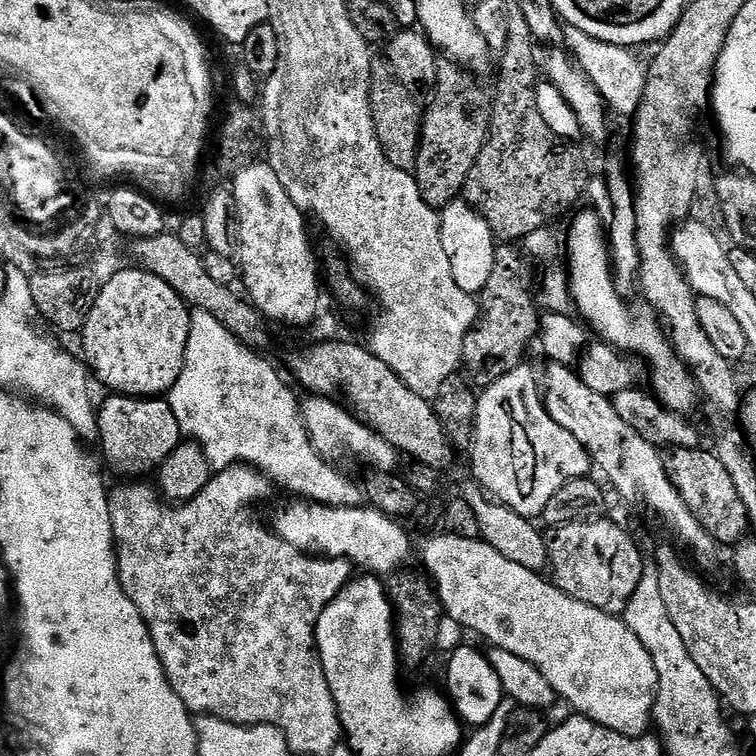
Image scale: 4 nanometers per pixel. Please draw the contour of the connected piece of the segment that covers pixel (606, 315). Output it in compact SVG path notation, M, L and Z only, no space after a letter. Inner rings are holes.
M580 218L574 221L568 232L566 275L575 311L580 311L584 315L583 323L592 332L600 332L599 339L611 344L617 352L631 354L633 357L641 356L652 371L650 388L656 399L671 412L688 414L698 404L698 389L692 373L672 349L672 341L669 340L661 321L648 310L631 312L628 309L629 301L618 294L613 280L605 229L597 219L591 219Z

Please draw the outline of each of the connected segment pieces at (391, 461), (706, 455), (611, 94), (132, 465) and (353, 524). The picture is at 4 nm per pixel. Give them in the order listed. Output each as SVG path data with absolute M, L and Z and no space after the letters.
M315 394L309 395L307 399L308 401L305 399L302 404L304 425L310 442L320 457L336 466L343 465L343 460L352 459L357 460L360 464L365 464L365 469L368 470L385 474L397 471L398 453L396 448L390 446L390 442L386 442L386 438L382 438L373 428L368 427L359 416L349 411L339 399Z
M703 447L694 450L685 448L670 448L663 453L664 469L690 510L694 519L707 530L709 536L717 545L729 544L735 546L749 535L748 515L746 506L742 506L742 498L738 498L738 489L734 486L734 480L730 474L726 474L726 468L716 457L715 451L704 452Z
M569 27L564 28L562 44L570 53L576 66L596 87L598 94L602 94L605 104L615 115L616 112L620 116L625 116L625 118L636 115L646 86L646 68L643 63L640 65L639 60L634 56L636 54L633 49L623 48L610 42L602 42L598 38L590 38L590 34Z
M112 394L109 400L99 401L96 413L96 431L98 445L104 451L103 463L113 468L120 478L144 478L147 472L155 473L174 454L174 450L182 443L182 433L178 426L178 418L174 418L174 410L170 410L167 399L145 398L143 396L121 396Z
M292 502L285 508L276 512L276 517L270 520L271 527L276 535L280 536L290 546L294 546L300 552L319 554L324 558L333 560L347 560L349 564L368 574L391 574L401 571L412 552L412 540L399 528L397 521L391 516L383 516L377 508L361 506L358 508L331 508L325 504L313 504L311 502Z

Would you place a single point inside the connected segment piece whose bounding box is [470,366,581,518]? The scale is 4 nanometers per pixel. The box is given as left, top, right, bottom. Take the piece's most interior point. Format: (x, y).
(512, 427)

